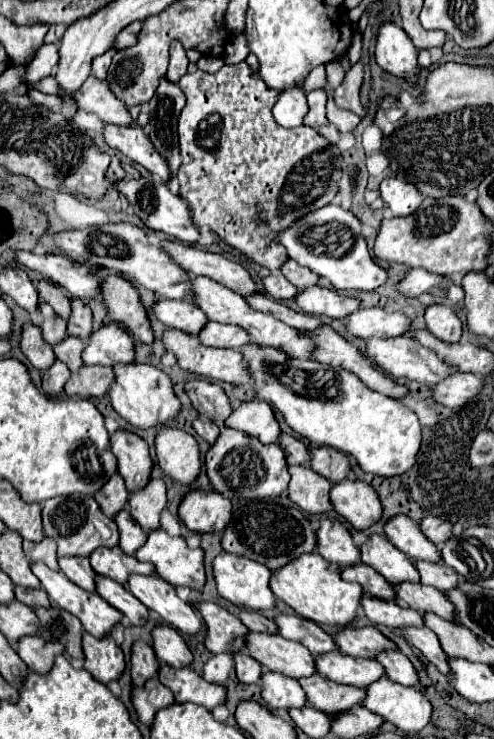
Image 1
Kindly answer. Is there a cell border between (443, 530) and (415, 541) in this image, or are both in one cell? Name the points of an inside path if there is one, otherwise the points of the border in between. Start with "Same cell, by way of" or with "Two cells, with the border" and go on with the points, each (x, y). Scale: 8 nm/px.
Two cells, with the border (419, 523), (420, 531), (423, 532), (423, 534), (433, 544), (436, 544), (438, 547), (441, 548)

